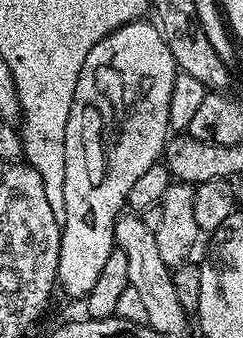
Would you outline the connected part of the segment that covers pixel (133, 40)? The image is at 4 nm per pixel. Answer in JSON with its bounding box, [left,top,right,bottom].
[57,21,176,299]

